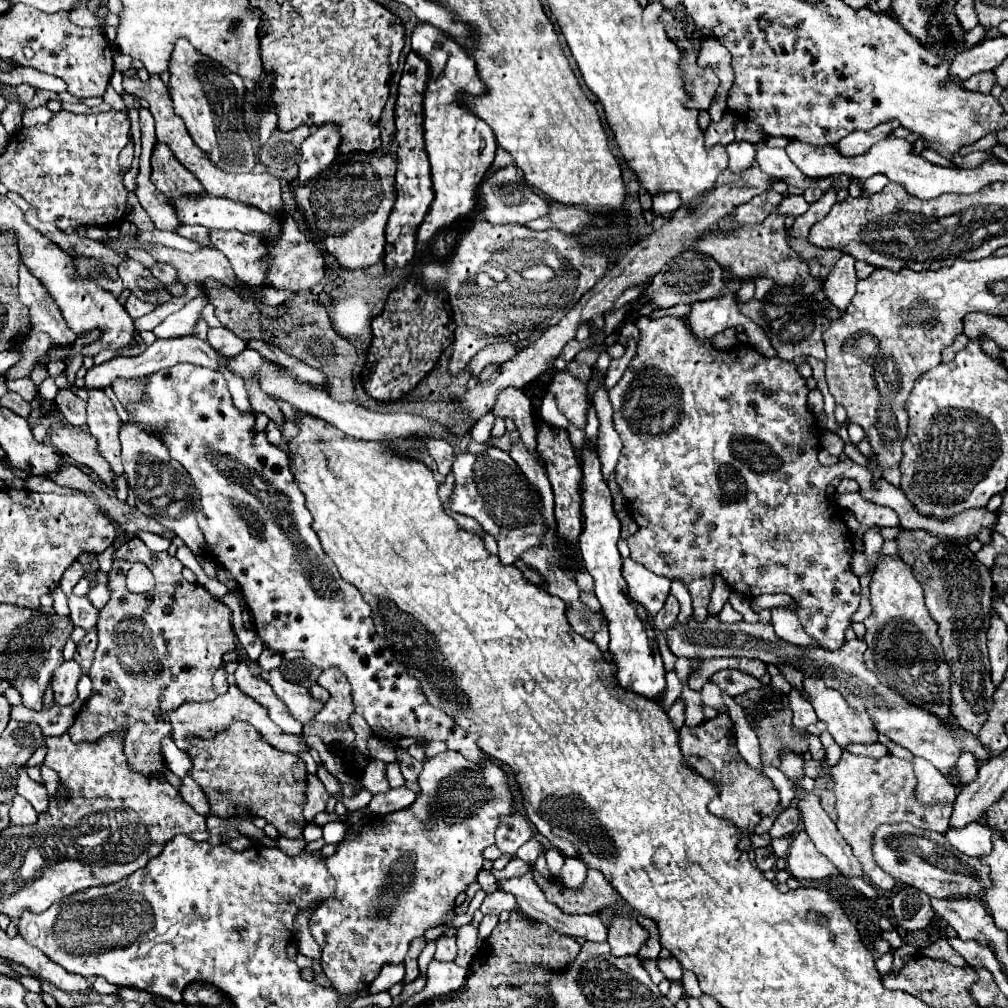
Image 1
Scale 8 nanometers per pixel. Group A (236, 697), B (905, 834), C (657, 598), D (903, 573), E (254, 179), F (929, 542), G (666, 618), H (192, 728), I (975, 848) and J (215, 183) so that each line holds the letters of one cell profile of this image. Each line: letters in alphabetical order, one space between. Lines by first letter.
A H
B
C
D
E J
F
G
I

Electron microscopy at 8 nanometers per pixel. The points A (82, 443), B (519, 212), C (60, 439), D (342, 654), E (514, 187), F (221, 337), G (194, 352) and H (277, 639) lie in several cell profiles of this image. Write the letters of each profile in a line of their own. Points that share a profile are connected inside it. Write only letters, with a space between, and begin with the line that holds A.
A C
B E
D H
F
G

